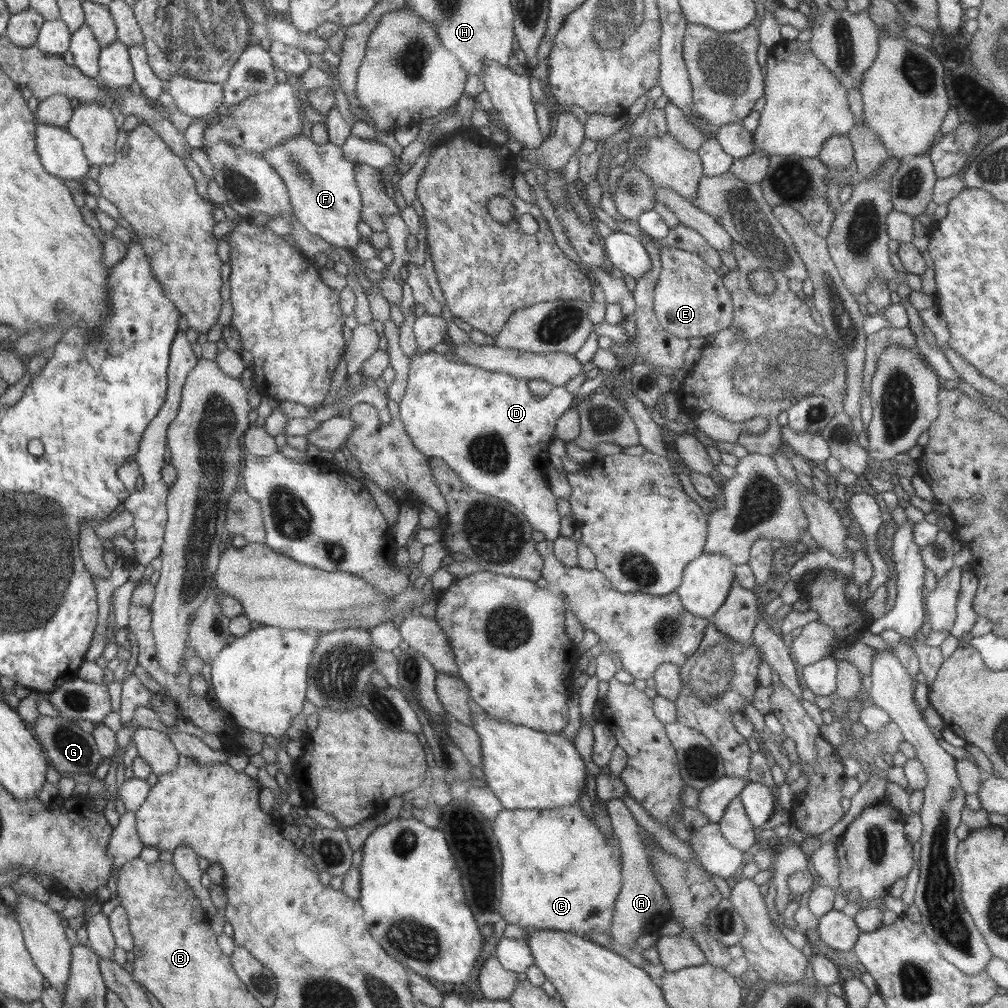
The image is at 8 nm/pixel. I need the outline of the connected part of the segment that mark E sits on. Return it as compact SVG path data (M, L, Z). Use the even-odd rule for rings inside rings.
M659 246L660 276L654 289L654 312L660 326L681 339L708 336L728 328L733 321L732 295L723 280L703 258L696 253Z

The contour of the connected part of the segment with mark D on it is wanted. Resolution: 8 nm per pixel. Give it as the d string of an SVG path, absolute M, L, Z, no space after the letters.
M432 350L421 355L414 355L411 358L407 387L404 397L399 404L399 418L402 419L406 433L410 436L416 449L420 450L420 453L428 458L440 458L440 461L444 462L446 466L452 469L456 473L456 476L460 478L461 482L464 482L466 486L470 486L472 490L476 490L476 492L480 492L480 494L496 498L516 507L522 514L525 514L527 521L531 524L534 531L542 532L546 540L555 541L561 535L561 516L557 511L557 499L554 497L554 494L552 494L547 484L547 470L552 467L549 458L549 446L554 438L556 438L555 426L558 418L569 408L573 408L574 403L574 395L568 393L566 388L553 388L546 397L536 397L529 389L528 378L514 378L512 375L506 374L505 372L486 370L466 362L461 362L453 357L448 358L444 353L441 354Z

